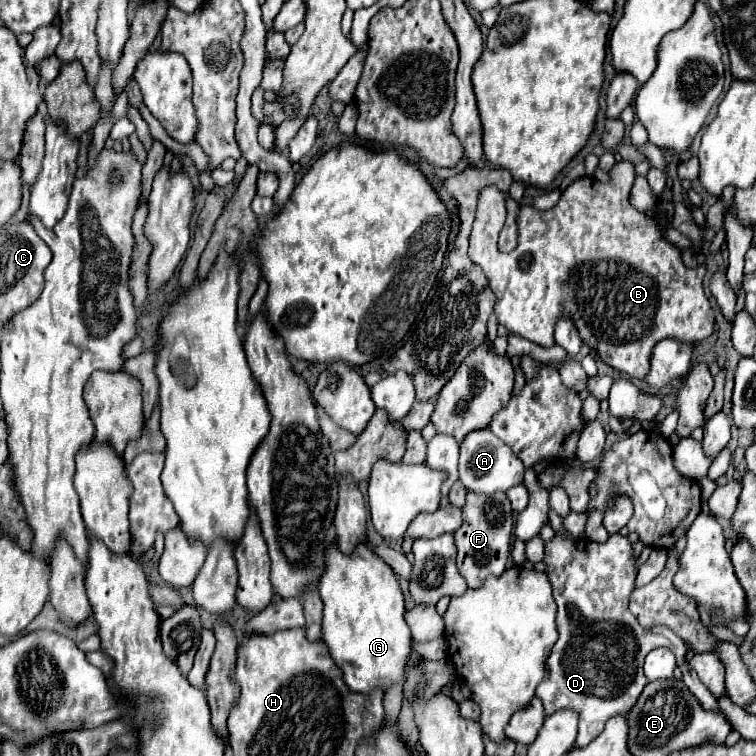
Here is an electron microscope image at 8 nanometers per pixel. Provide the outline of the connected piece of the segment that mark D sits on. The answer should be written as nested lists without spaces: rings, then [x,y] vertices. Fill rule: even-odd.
[[[556,534],[544,546],[544,564],[546,576],[554,590],[554,600],[558,604],[556,624],[560,638],[554,644],[552,654],[546,662],[546,676],[538,684],[536,696],[542,700],[546,716],[560,708],[570,708],[578,712],[580,724],[576,746],[590,744],[602,732],[608,718],[616,714],[626,716],[632,710],[644,686],[648,684],[642,672],[644,658],[656,646],[666,646],[676,652],[678,666],[684,672],[684,684],[688,686],[688,690],[698,698],[702,708],[720,712],[718,700],[698,680],[698,676],[690,672],[686,660],[686,642],[666,626],[660,626],[660,632],[656,628],[642,628],[628,610],[630,594],[636,580],[636,560],[632,556],[632,544],[626,536],[610,534],[606,542],[592,542],[588,538],[574,540]],[[602,624],[618,630],[616,650],[614,636],[608,640],[608,632],[600,634]]]

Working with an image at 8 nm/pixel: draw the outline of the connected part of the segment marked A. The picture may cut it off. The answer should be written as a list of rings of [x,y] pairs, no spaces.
[[[490,428],[470,432],[464,438],[464,442],[460,444],[458,472],[460,472],[462,484],[470,492],[478,492],[478,494],[494,494],[496,490],[506,492],[508,488],[524,482],[524,464],[522,464],[522,460],[518,460],[518,456],[514,456],[514,452],[510,452],[510,446],[506,442],[498,440],[498,436],[494,436],[490,432]]]

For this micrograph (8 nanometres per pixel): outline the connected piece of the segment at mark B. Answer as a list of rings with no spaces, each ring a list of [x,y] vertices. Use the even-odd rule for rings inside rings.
[[[618,162],[610,176],[612,180],[606,184],[596,182],[596,190],[592,178],[588,176],[574,180],[562,192],[558,204],[546,212],[522,206],[516,218],[518,246],[510,254],[502,254],[498,250],[498,232],[504,226],[506,216],[504,196],[494,186],[482,188],[482,194],[478,194],[480,210],[476,210],[468,254],[478,266],[482,266],[490,288],[496,294],[494,314],[498,324],[530,342],[552,346],[558,318],[570,318],[578,328],[582,342],[594,348],[602,362],[628,374],[632,380],[642,380],[650,370],[650,352],[660,340],[676,338],[700,344],[712,334],[714,312],[702,288],[706,268],[686,268],[680,250],[664,236],[666,224],[656,216],[638,212],[630,206],[630,166],[620,166]]]

